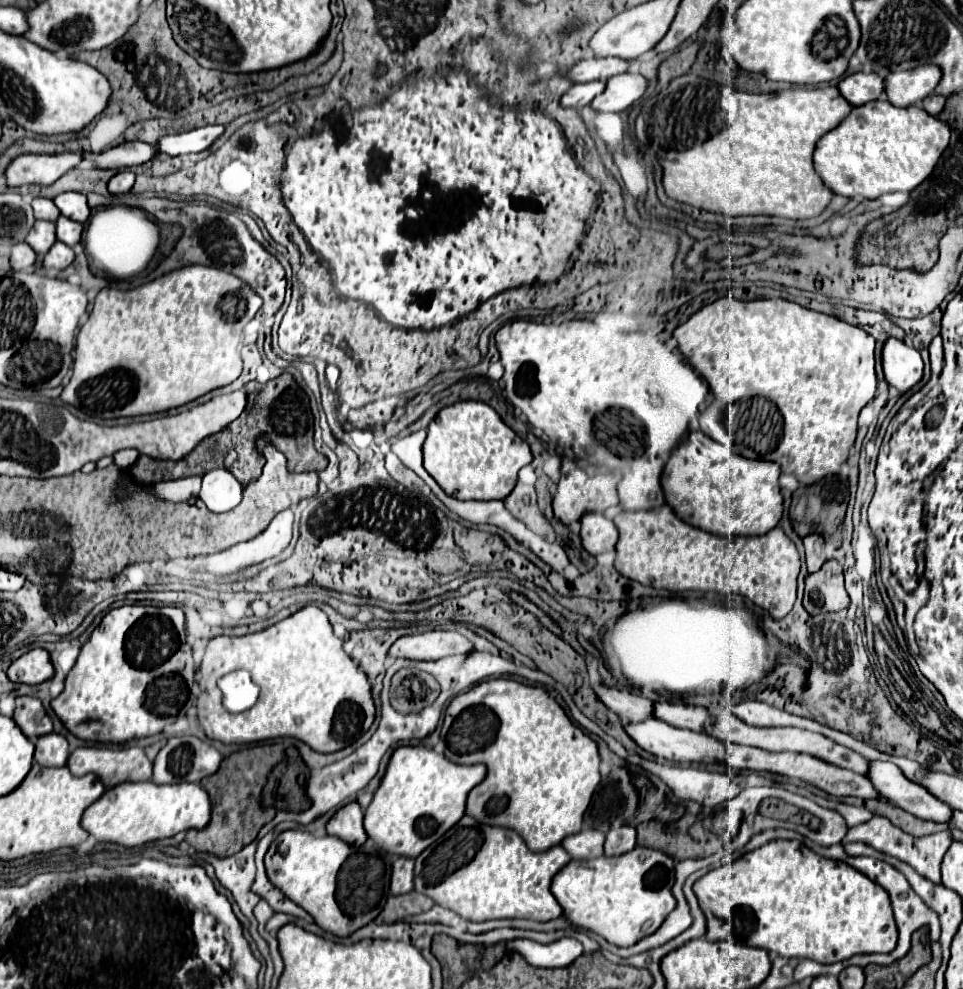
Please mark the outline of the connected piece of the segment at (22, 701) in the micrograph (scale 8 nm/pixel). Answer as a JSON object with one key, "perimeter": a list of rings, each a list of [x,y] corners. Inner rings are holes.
{"perimeter":[[[17,697],[17,709],[13,719],[21,727],[21,731],[27,733],[29,739],[35,739],[53,731],[51,717],[47,715],[43,703],[37,697]]]}

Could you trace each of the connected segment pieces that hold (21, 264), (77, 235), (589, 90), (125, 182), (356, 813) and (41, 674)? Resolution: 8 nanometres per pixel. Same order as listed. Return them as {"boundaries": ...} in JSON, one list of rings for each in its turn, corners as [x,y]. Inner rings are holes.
{"boundaries":[[[[17,243],[11,247],[11,269],[13,271],[23,271],[29,269],[35,263],[37,255],[27,243]]],[[[63,215],[57,219],[57,239],[59,241],[67,245],[75,245],[81,241],[81,231],[83,231],[81,223],[75,223]]],[[[591,81],[591,83],[577,83],[573,85],[561,99],[563,107],[585,107],[591,103],[591,99],[595,99],[599,93],[603,93],[605,83],[603,81]]],[[[119,171],[115,177],[111,177],[109,181],[109,193],[111,195],[121,195],[121,193],[127,193],[131,191],[135,183],[135,173],[131,171]]],[[[349,803],[341,807],[327,823],[327,833],[343,839],[349,845],[361,847],[367,841],[367,833],[363,829],[363,811],[359,803]]],[[[31,649],[11,663],[7,677],[15,683],[39,685],[53,677],[53,665],[45,649]]]]}

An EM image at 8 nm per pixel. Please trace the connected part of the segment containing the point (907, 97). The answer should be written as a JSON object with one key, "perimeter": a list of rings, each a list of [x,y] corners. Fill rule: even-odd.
{"perimeter":[[[923,65],[911,71],[889,73],[885,77],[887,99],[897,107],[917,105],[935,91],[939,77],[943,77],[943,73],[939,73],[937,65]]]}

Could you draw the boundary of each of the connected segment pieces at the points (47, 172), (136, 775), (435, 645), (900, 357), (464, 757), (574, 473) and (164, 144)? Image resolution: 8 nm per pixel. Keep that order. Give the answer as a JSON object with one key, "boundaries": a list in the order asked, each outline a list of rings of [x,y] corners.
{"boundaries":[[[[23,153],[15,157],[5,171],[7,185],[51,185],[69,169],[73,169],[83,157],[77,153],[55,153],[55,155],[39,155],[39,153]]],[[[79,747],[71,753],[67,767],[73,775],[81,777],[87,773],[95,773],[101,777],[105,787],[115,787],[123,781],[147,781],[153,775],[153,763],[147,759],[145,751],[141,747],[121,747],[121,749],[109,749],[109,747]]],[[[425,631],[417,635],[405,635],[389,649],[391,657],[435,661],[457,653],[471,653],[473,645],[457,631]]],[[[891,339],[883,345],[883,373],[891,387],[905,393],[923,377],[923,361],[917,349]]],[[[513,679],[481,681],[449,703],[441,737],[447,743],[445,757],[449,761],[487,765],[485,781],[469,793],[467,815],[473,815],[487,825],[515,829],[533,851],[547,851],[549,847],[559,845],[567,835],[581,831],[583,813],[601,781],[597,743],[571,723],[561,705],[545,689],[529,687]]],[[[563,459],[563,467],[561,467],[561,479],[557,483],[557,491],[553,497],[553,511],[555,517],[559,517],[561,523],[569,525],[571,521],[581,519],[581,515],[585,511],[605,511],[607,507],[613,507],[619,503],[617,499],[617,483],[621,479],[621,473],[595,473],[595,475],[587,475],[575,461],[571,459]]],[[[207,125],[207,127],[191,129],[191,131],[185,131],[185,133],[163,135],[157,141],[159,155],[177,157],[177,155],[185,155],[185,153],[205,151],[223,133],[223,129],[225,129],[223,125]]]]}

